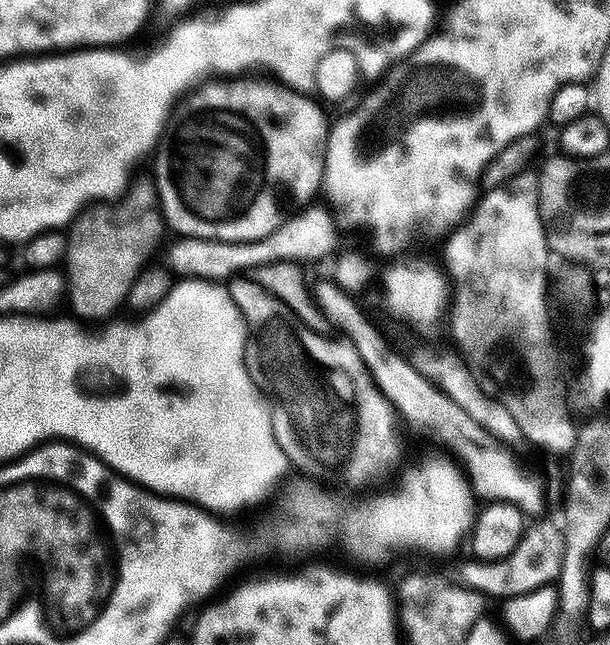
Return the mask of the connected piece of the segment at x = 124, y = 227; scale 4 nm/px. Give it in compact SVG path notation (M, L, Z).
M151 179L138 180L119 200L96 202L85 207L70 225L66 300L72 303L73 310L77 312L73 313L83 321L103 321L113 315L111 312L120 303L123 305L127 301L130 286L134 286L138 274L151 261L148 259L159 246L160 235L166 232L164 213L157 207L155 183Z

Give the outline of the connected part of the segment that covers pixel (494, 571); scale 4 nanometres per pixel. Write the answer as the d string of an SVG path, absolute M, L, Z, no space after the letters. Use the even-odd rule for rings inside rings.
M540 520L537 524L529 523L518 546L514 546L514 550L506 558L501 560L472 558L469 561L469 564L461 566L459 581L465 587L475 589L485 598L493 596L497 602L503 602L509 600L511 596L526 594L530 590L538 590L559 581L564 561L564 533L559 523L551 524L548 520Z

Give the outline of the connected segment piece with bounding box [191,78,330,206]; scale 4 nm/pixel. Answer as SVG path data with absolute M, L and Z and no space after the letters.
M220 78L217 84L201 83L191 93L192 104L228 104L228 108L244 108L244 112L264 128L264 136L268 136L268 176L272 176L272 188L284 188L288 196L296 196L305 206L311 205L324 182L324 150L330 120L324 117L311 95L280 82L238 79L242 78Z

